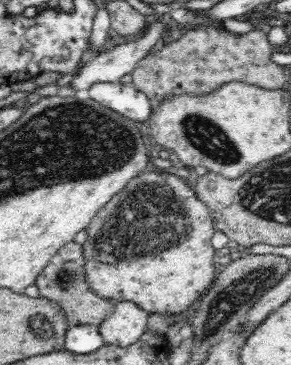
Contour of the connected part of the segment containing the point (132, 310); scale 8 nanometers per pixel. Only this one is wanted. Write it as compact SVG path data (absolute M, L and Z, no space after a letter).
M128 300L114 302L113 312L99 326L105 345L127 348L139 342L148 329L149 316L137 303Z

